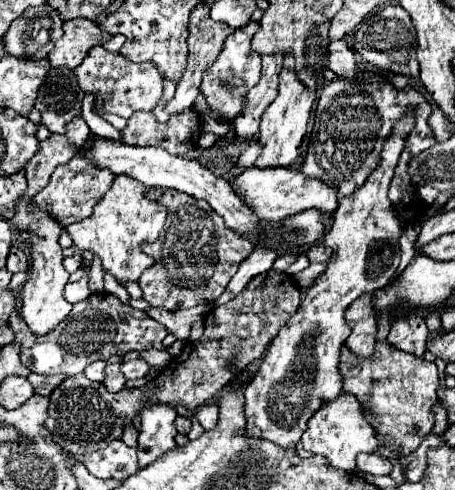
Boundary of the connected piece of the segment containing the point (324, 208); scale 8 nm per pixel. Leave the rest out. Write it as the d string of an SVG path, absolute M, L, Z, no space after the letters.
M249 168L231 180L233 190L243 194L245 202L265 222L281 222L287 216L293 216L301 210L319 208L321 212L333 212L337 208L337 190L321 182L319 178L307 178L297 168L275 168L275 170L259 170Z

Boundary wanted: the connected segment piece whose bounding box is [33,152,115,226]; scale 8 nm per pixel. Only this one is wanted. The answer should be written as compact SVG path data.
M75 154L67 164L59 166L49 184L33 198L37 206L49 206L51 214L63 224L69 226L73 222L79 222L83 218L87 218L93 210L93 206L99 202L99 198L103 196L103 192L107 192L113 184L113 174L109 170L103 170L99 166L95 166L95 162L87 162L87 158L83 158L83 154Z

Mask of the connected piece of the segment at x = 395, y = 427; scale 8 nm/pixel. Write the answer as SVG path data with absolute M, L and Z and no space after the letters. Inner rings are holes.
M387 340L377 342L371 358L359 358L351 354L351 350L347 350L343 344L339 372L345 380L343 392L355 394L367 414L367 422L371 422L377 432L377 454L389 460L397 460L415 452L421 440L433 428L431 408L437 404L439 388L435 362L427 362L423 356L395 350ZM415 426L419 426L419 432Z

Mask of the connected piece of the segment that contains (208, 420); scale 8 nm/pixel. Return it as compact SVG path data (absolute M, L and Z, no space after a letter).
M207 403L203 408L197 410L195 418L199 420L199 424L203 426L204 430L212 430L213 426L217 425L219 418L219 409L216 404Z

